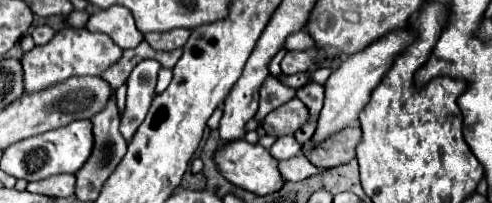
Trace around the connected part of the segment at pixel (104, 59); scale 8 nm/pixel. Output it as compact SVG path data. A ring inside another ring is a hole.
M63 28L45 46L35 46L21 60L25 70L25 92L39 92L71 76L99 76L121 58L123 50L105 34L93 34L85 28Z

